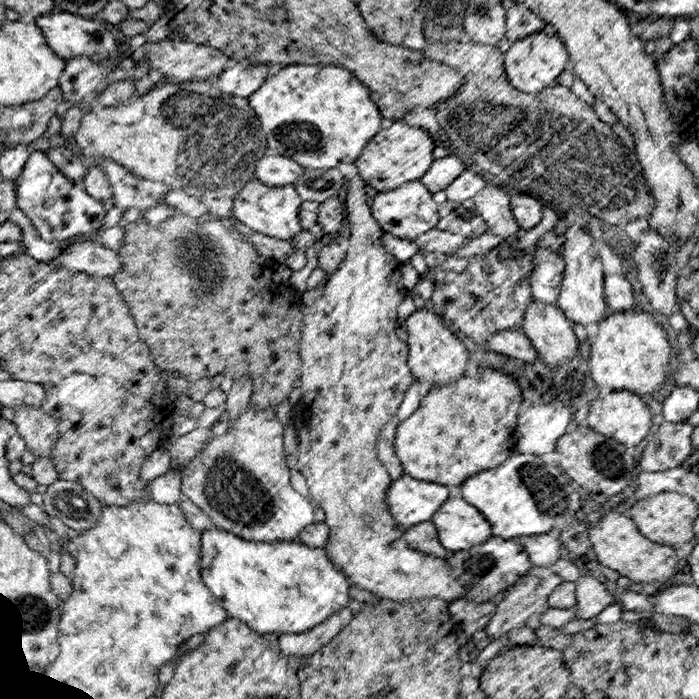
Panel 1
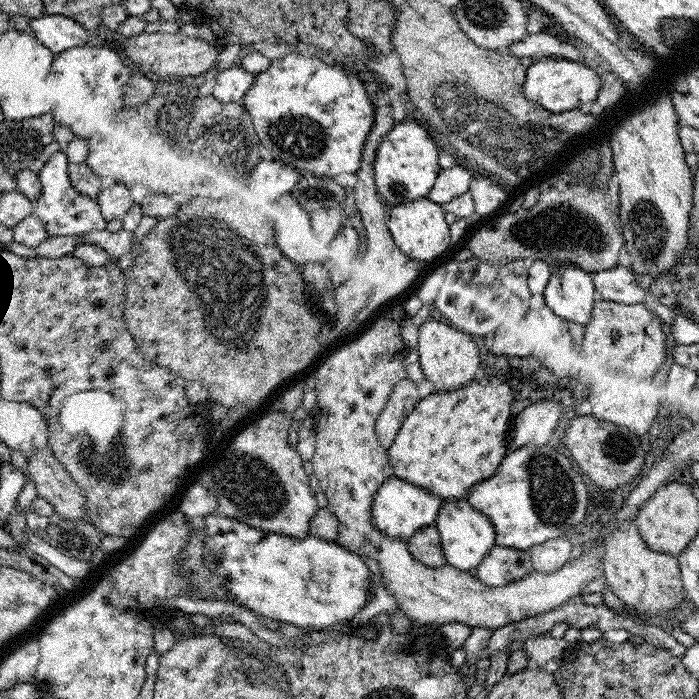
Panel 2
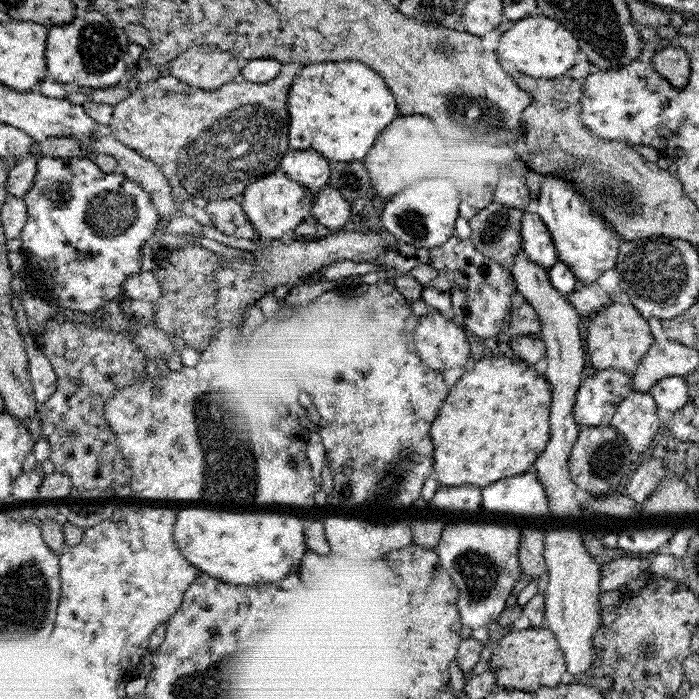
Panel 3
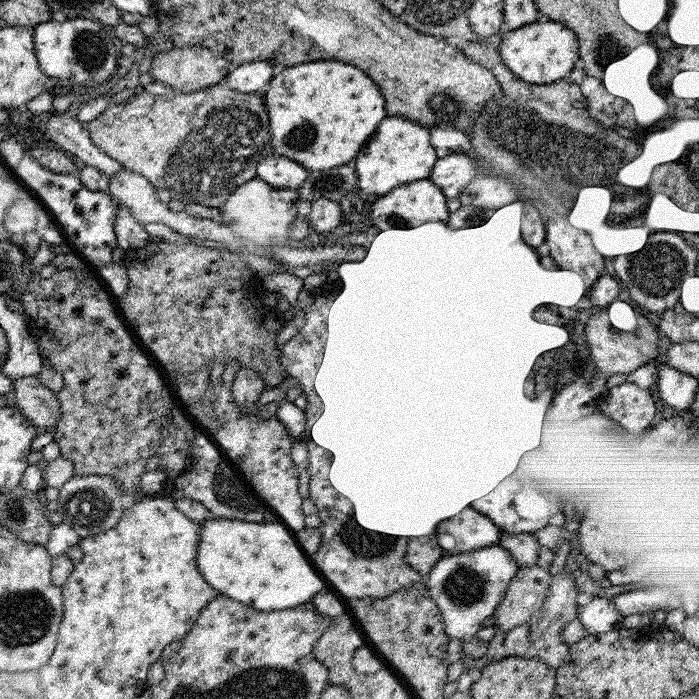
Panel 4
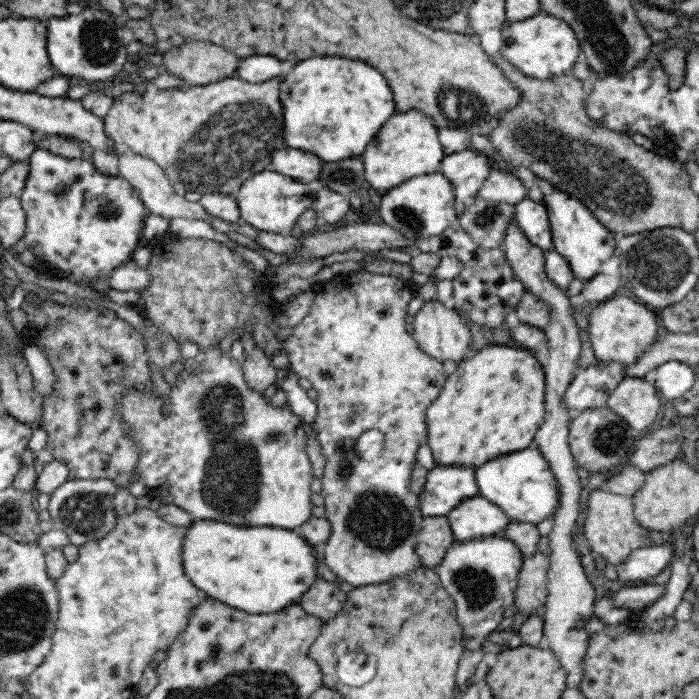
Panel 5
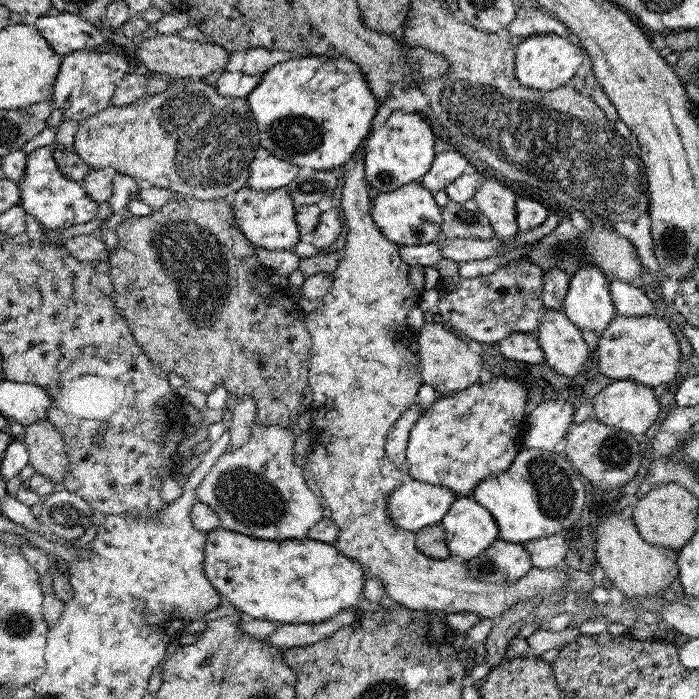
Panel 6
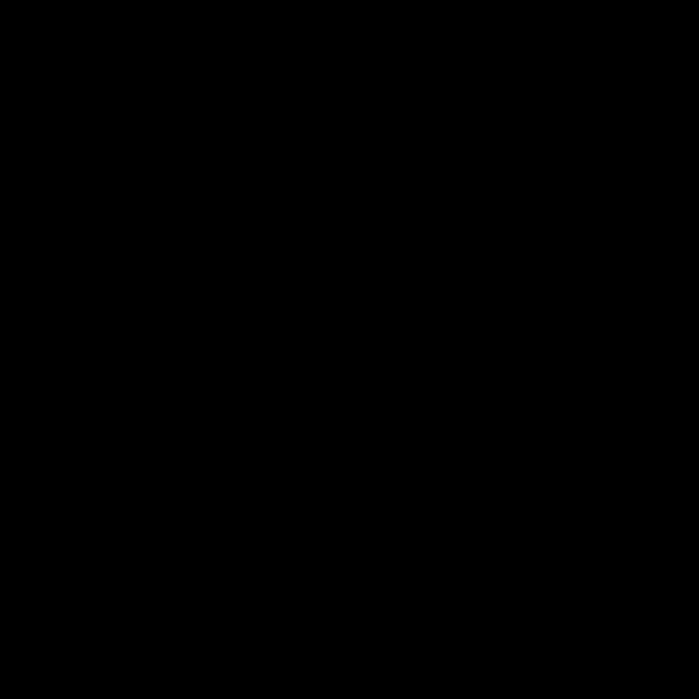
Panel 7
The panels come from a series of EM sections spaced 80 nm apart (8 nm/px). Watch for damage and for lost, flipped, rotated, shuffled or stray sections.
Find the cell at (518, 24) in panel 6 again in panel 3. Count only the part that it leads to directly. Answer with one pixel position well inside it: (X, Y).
(520, 0)

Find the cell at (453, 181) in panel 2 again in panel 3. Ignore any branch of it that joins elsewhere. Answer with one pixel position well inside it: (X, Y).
(476, 182)

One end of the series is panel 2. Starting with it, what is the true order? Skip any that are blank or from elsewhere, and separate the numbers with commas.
2, 6, 1, 4, 5, 3

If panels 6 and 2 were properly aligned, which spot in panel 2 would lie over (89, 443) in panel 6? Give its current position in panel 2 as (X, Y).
(90, 462)

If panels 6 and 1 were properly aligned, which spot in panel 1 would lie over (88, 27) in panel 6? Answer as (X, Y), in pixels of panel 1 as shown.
(88, 26)

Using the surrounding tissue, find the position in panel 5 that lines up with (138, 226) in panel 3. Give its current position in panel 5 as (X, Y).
(138, 220)

